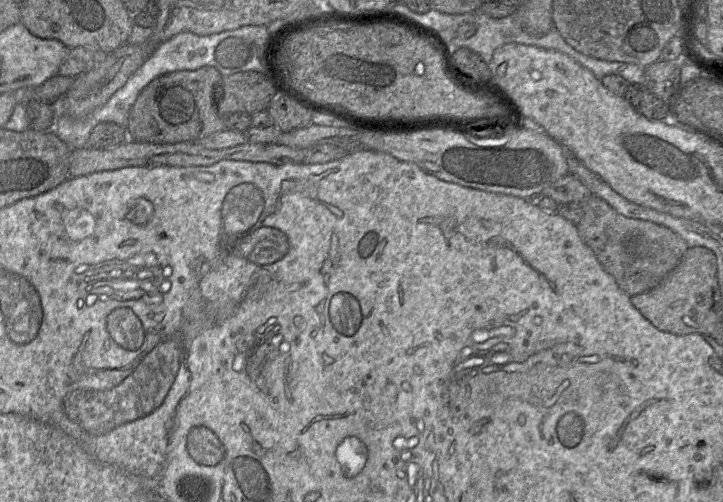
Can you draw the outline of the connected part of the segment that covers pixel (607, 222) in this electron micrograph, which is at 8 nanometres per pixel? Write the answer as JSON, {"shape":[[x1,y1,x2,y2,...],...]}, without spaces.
{"shape":[[591,195,582,205,584,215,577,224,581,239,630,297,659,285,674,270,688,249,687,243,669,228,645,220,627,218,595,195]]}

